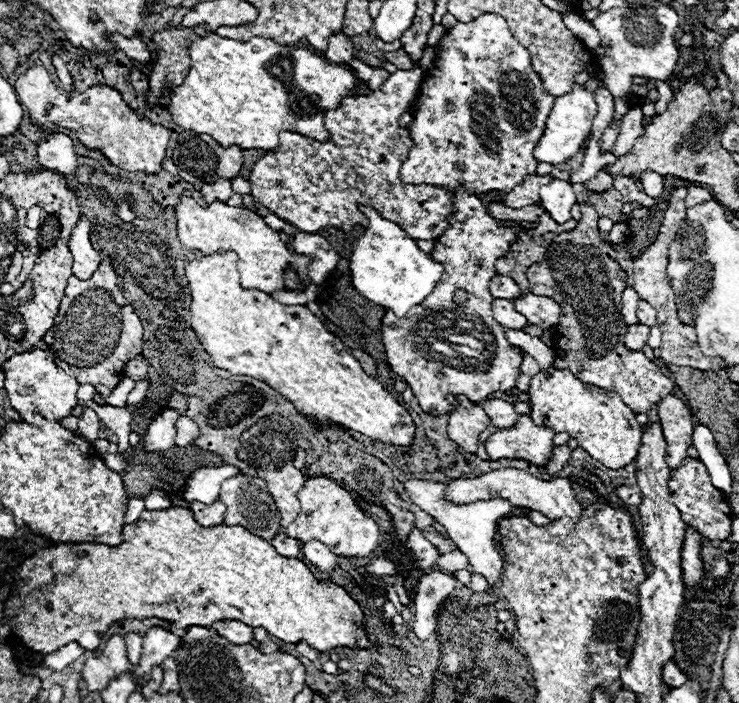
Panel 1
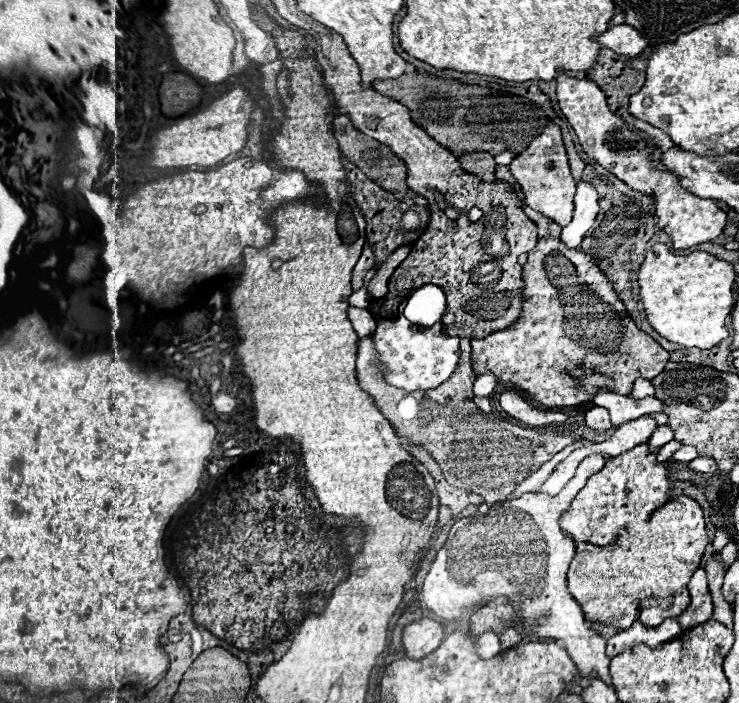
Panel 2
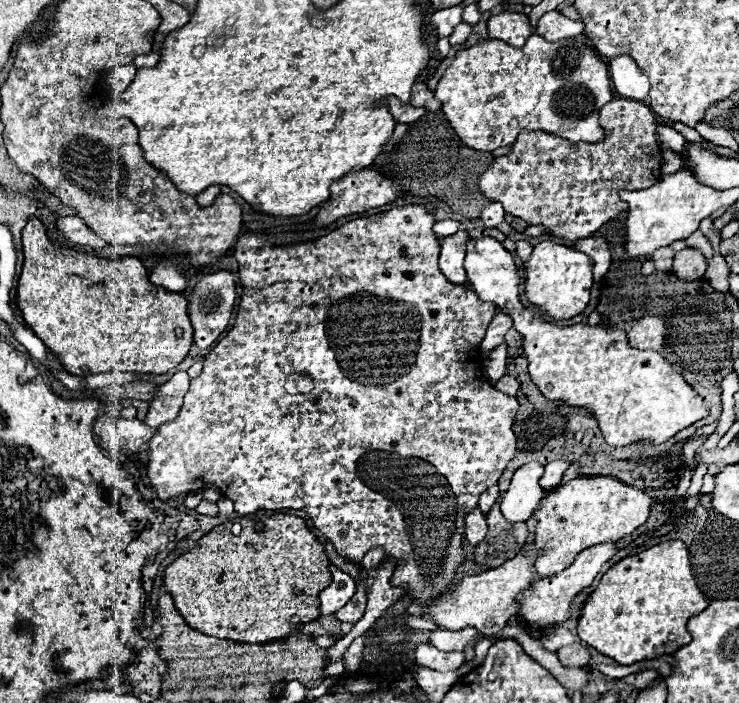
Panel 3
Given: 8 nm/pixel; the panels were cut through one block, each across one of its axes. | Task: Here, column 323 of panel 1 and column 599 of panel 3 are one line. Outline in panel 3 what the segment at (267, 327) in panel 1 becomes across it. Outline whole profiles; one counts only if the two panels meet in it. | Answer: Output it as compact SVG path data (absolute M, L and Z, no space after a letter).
M482 238L470 240L466 250L466 274L474 292L484 302L494 302L500 312L514 320L514 328L524 338L524 354L528 358L528 372L534 384L548 400L564 400L570 406L584 406L594 416L598 416L600 430L608 446L620 448L638 440L652 440L654 444L662 444L670 440L676 432L688 428L690 424L708 416L708 410L702 402L696 400L692 386L672 370L672 364L662 358L654 350L638 350L628 344L628 336L624 330L612 330L606 326L590 326L586 322L558 328L546 322L538 312L526 308L520 302L520 270L514 262L514 254L508 252L498 240Z

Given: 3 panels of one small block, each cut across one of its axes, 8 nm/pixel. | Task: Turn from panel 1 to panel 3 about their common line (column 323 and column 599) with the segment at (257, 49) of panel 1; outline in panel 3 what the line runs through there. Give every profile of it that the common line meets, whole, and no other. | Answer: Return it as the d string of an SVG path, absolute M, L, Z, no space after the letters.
M532 34L524 48L512 48L502 40L486 40L478 46L460 50L452 66L444 72L434 98L442 102L444 116L464 144L480 152L492 152L514 144L522 130L544 130L570 142L600 142L606 138L606 130L600 126L600 108L614 96L608 64L596 54L594 48L574 38L546 42L538 34Z

